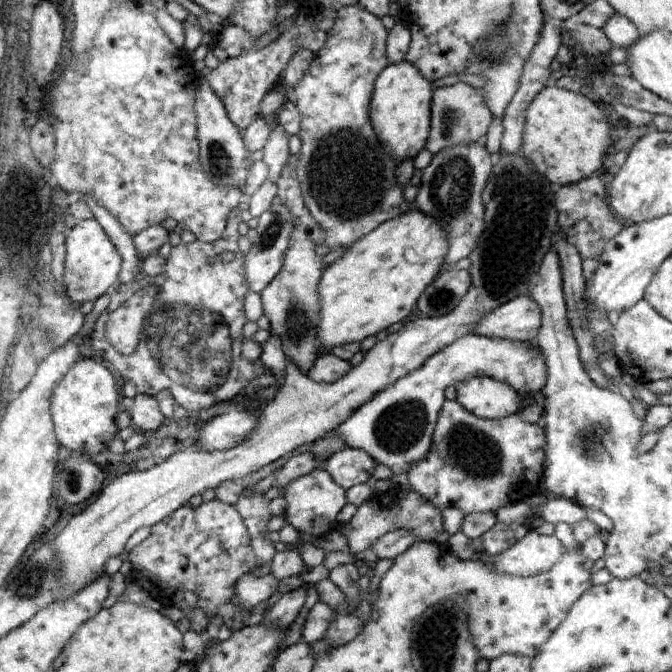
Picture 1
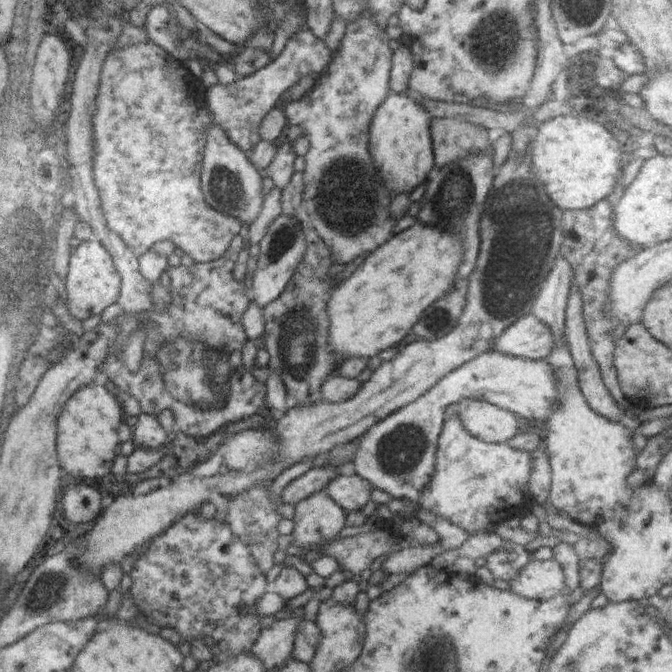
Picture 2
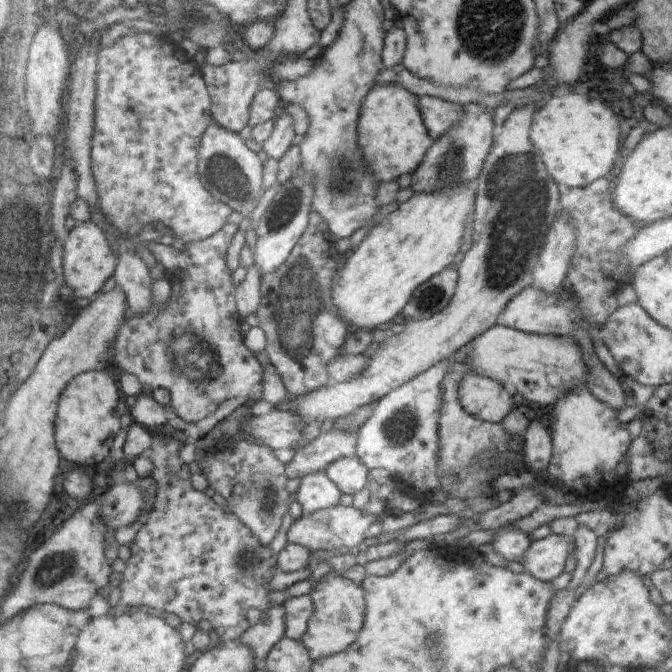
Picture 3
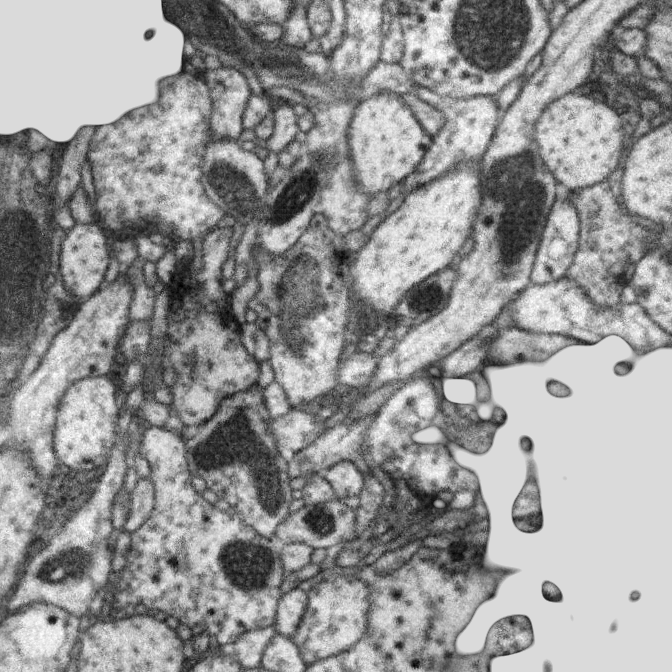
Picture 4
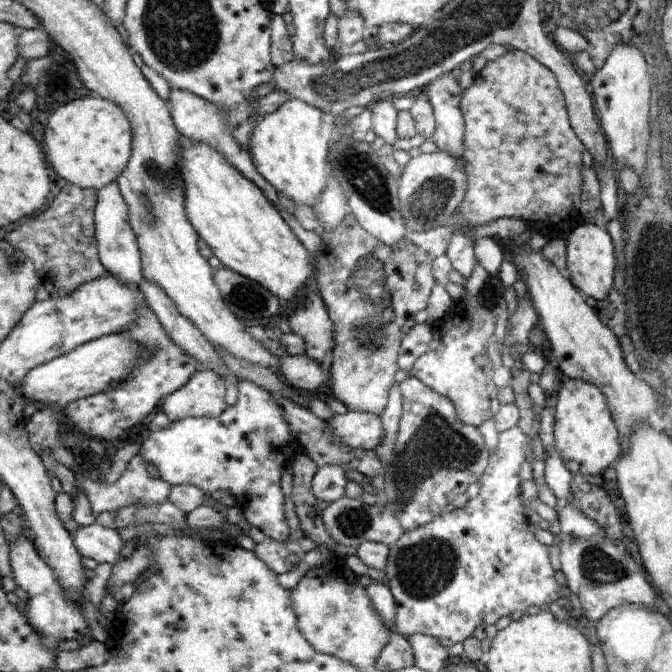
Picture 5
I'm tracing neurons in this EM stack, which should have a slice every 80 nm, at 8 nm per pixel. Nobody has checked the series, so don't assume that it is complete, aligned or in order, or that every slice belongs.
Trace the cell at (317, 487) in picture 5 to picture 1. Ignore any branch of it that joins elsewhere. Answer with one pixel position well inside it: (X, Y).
(351, 468)

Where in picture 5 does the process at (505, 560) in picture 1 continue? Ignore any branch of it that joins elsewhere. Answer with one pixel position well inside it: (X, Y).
(96, 542)

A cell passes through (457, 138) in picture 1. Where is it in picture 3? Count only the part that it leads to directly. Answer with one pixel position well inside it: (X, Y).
(440, 116)

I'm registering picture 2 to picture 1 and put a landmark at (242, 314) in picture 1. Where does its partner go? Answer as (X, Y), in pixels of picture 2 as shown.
(245, 335)

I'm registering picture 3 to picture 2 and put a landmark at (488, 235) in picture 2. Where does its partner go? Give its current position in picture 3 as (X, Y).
(485, 212)

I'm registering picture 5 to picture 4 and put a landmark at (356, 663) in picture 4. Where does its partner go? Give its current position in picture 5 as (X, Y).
(315, 663)

